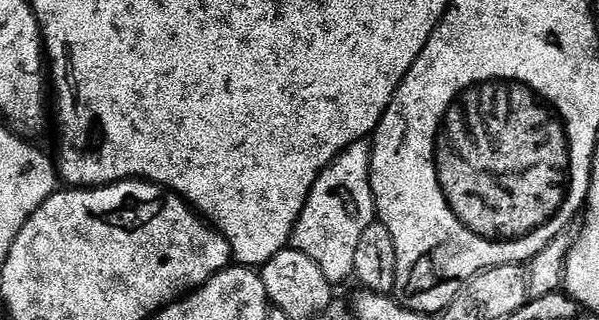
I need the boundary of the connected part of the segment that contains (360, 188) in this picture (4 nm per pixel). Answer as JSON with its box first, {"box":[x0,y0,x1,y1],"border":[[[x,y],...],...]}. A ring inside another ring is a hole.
{"box":[290,139,376,285],"border":[[[362,139],[345,148],[317,177],[301,209],[290,246],[313,260],[331,284],[339,285],[354,276],[353,261],[361,233],[376,219],[371,188],[371,143]]]}

